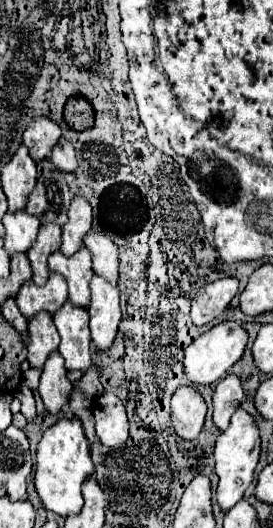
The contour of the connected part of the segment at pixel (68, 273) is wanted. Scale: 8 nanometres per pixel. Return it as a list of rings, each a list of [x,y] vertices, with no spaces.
[[[86,247],[78,249],[72,257],[64,257],[60,251],[52,253],[48,257],[48,267],[54,273],[60,273],[68,281],[68,299],[74,305],[86,307],[90,303],[90,279],[94,275],[92,271],[92,259],[90,251]]]

